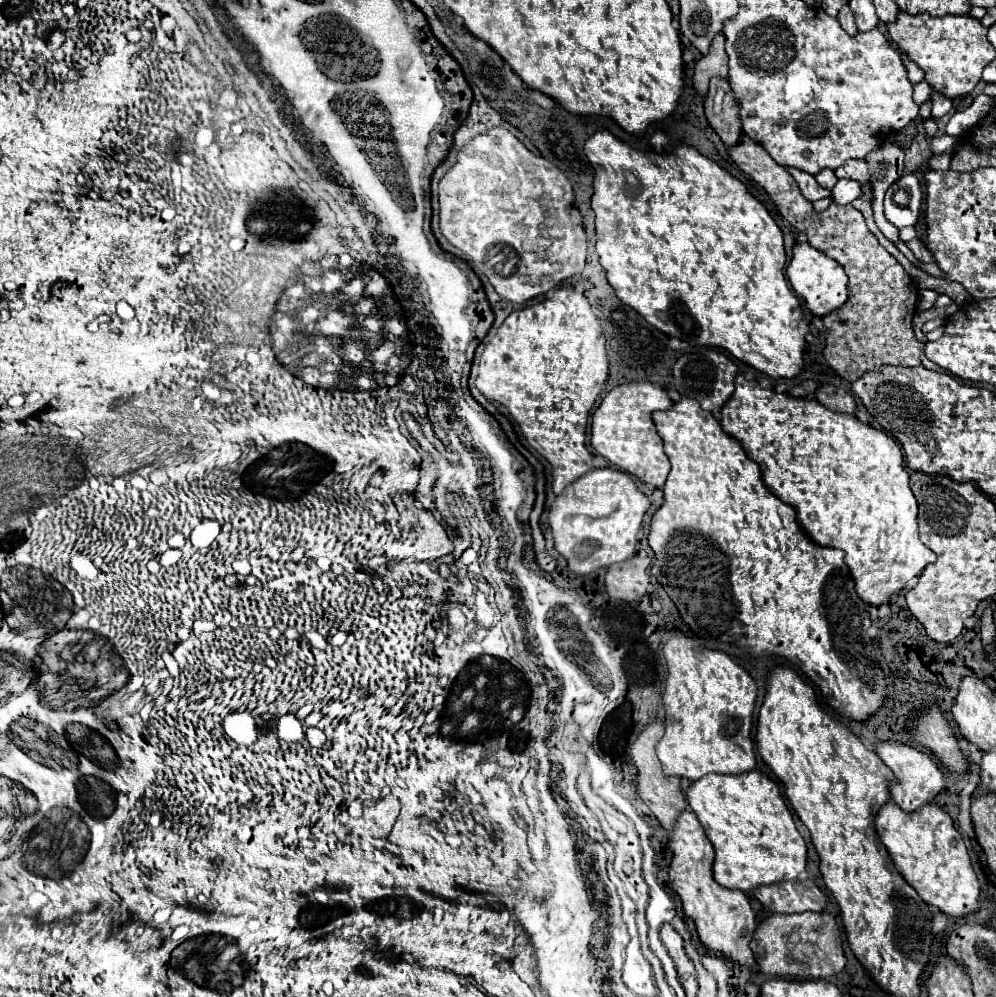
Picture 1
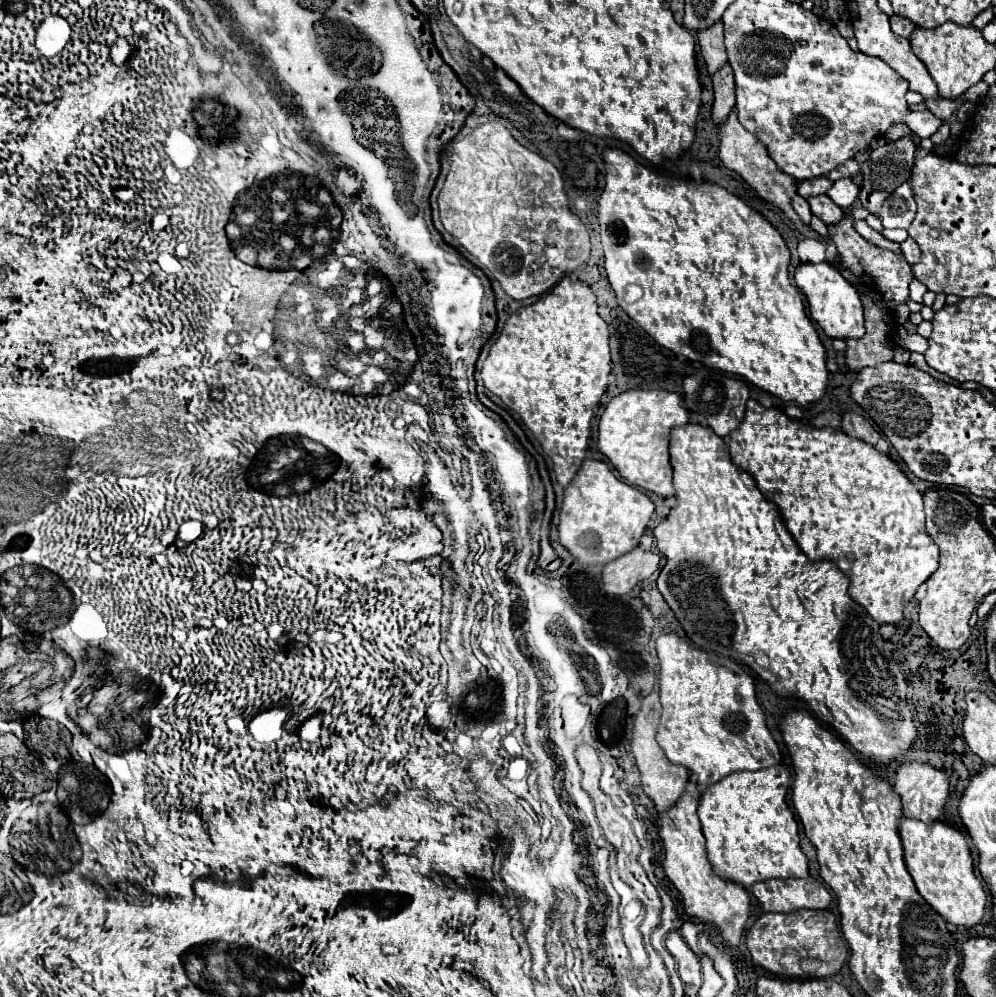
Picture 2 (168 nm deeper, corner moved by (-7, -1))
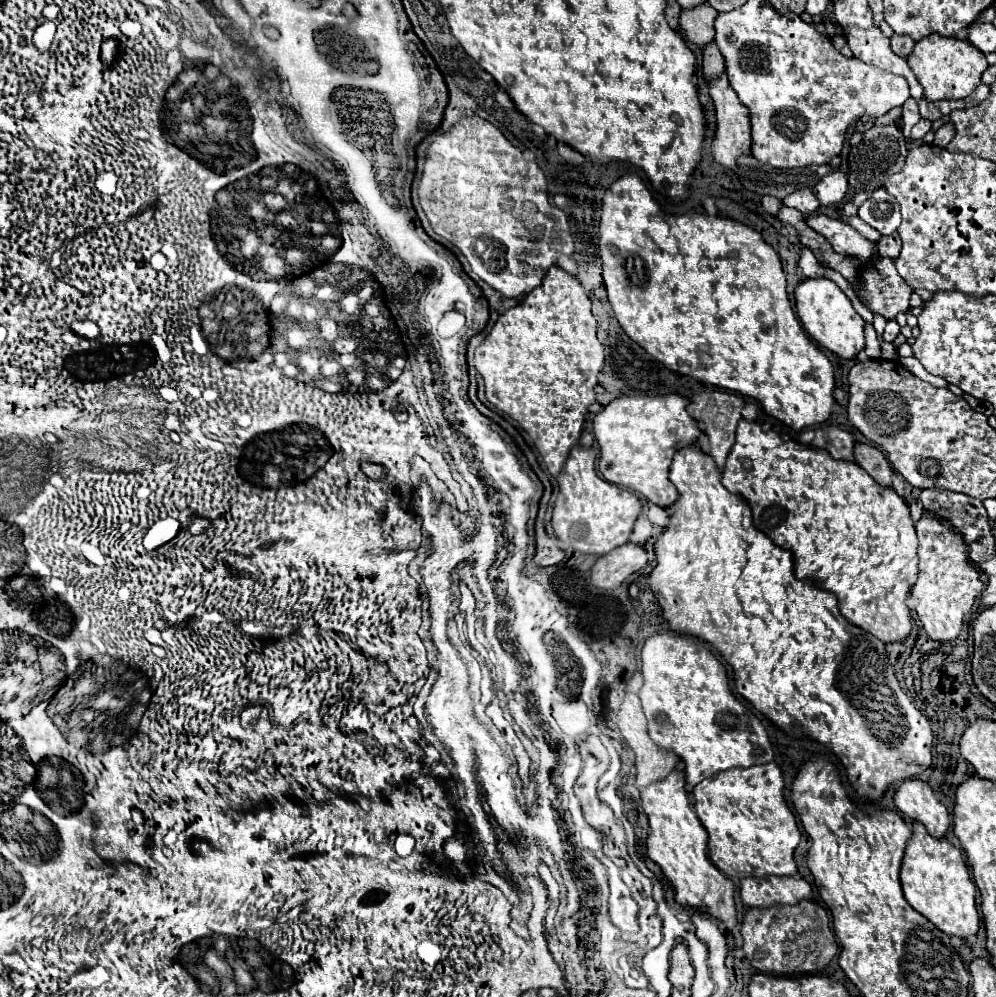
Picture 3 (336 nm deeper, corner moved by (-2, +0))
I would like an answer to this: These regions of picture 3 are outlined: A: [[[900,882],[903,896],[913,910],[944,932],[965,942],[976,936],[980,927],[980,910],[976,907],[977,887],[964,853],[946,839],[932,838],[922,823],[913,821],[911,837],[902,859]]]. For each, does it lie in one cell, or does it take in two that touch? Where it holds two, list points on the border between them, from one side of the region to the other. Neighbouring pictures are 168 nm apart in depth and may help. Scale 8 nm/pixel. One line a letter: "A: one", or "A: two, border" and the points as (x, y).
A: one

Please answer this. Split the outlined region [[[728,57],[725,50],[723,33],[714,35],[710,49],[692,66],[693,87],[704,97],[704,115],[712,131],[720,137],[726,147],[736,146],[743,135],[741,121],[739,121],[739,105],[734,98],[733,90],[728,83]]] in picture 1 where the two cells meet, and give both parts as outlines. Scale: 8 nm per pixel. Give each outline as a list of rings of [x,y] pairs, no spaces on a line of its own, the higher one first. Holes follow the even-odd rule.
[[[723,33],[714,35],[710,49],[692,66],[693,87],[705,97],[709,90],[711,78],[728,76],[728,57],[725,50],[725,37]]]
[[[713,77],[704,97],[704,115],[726,147],[736,146],[743,135],[739,105],[727,78]]]

